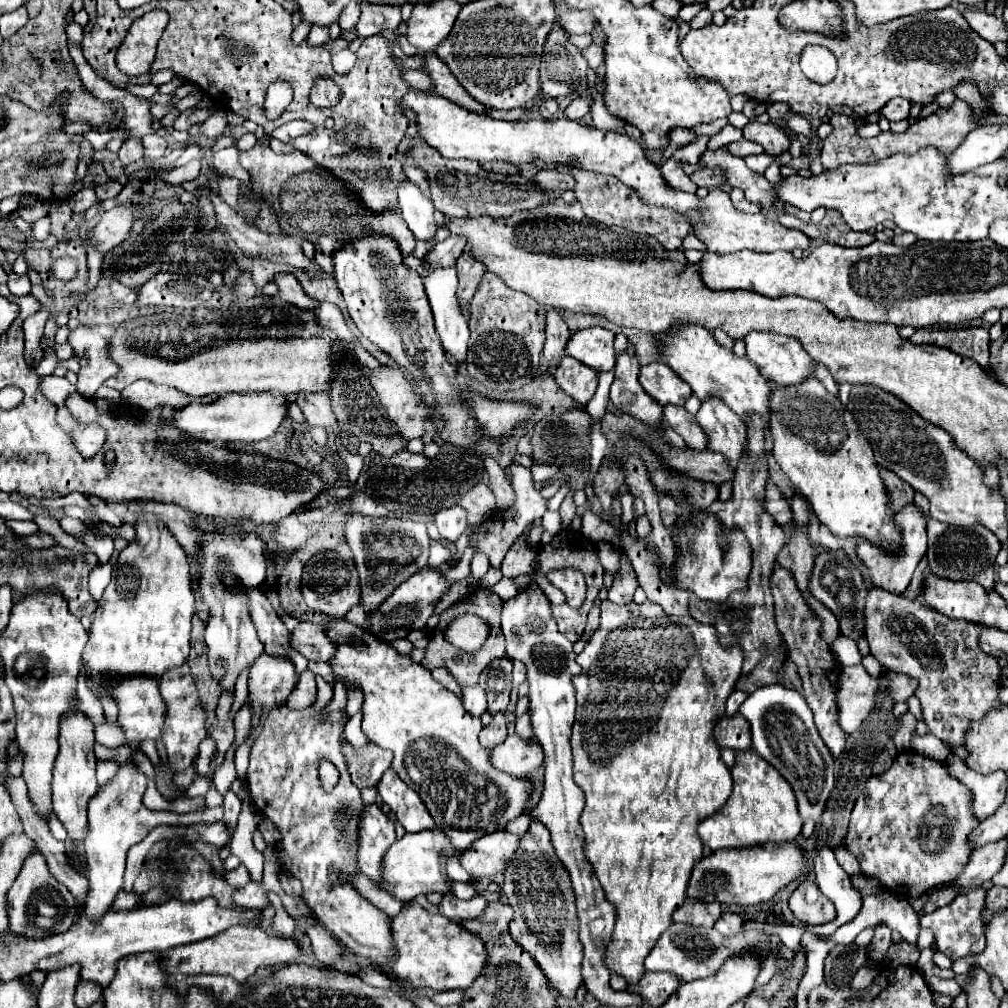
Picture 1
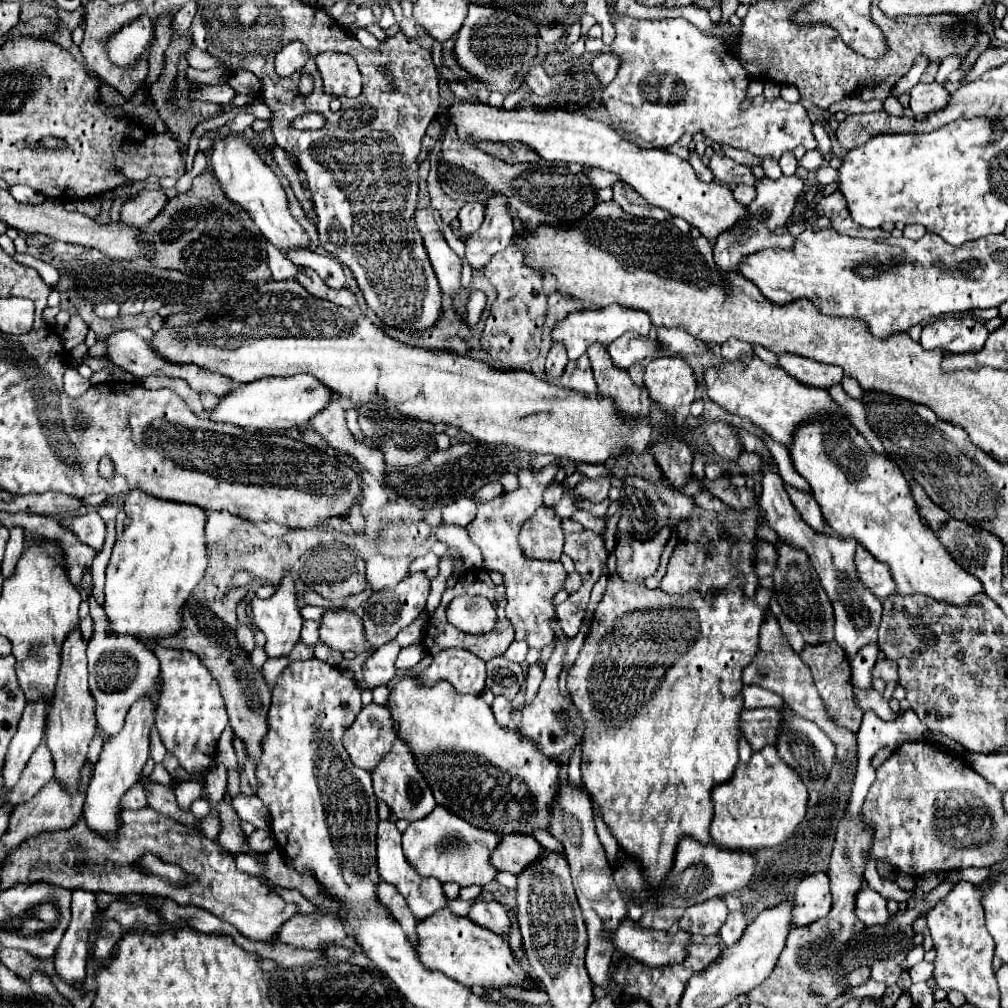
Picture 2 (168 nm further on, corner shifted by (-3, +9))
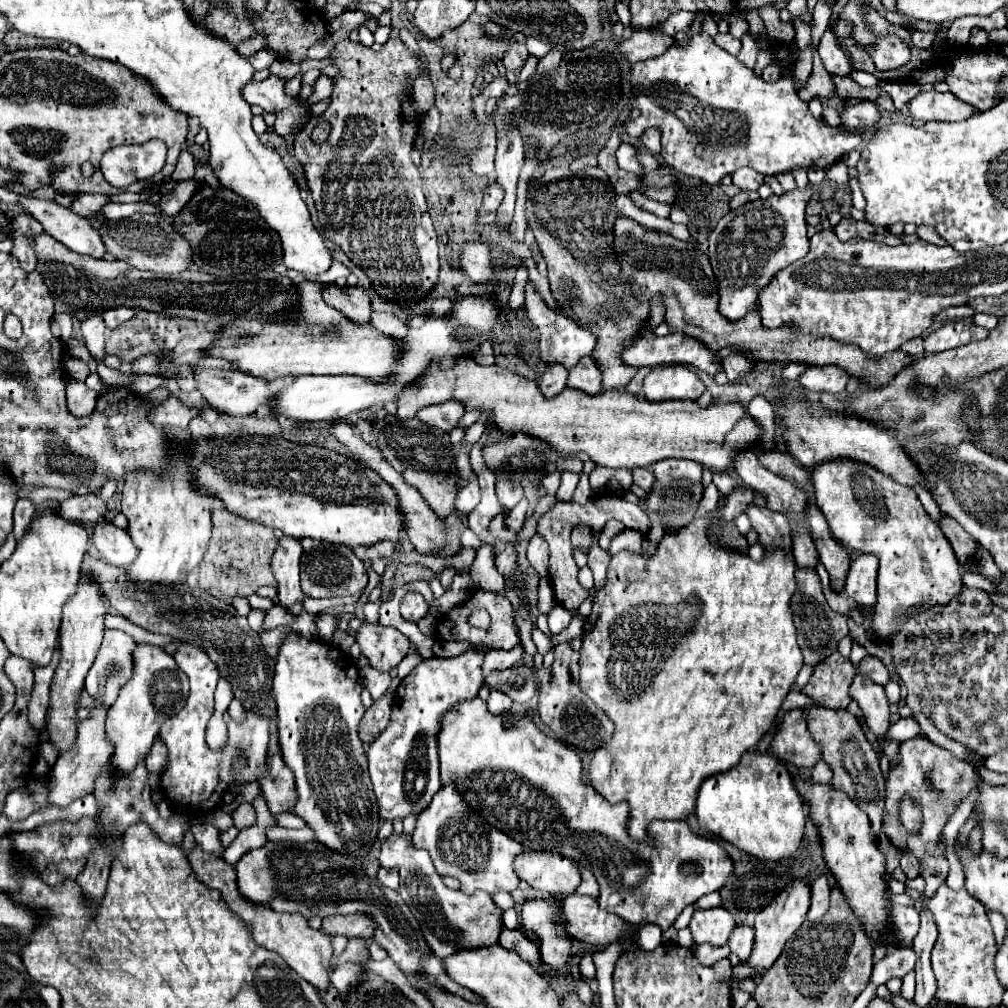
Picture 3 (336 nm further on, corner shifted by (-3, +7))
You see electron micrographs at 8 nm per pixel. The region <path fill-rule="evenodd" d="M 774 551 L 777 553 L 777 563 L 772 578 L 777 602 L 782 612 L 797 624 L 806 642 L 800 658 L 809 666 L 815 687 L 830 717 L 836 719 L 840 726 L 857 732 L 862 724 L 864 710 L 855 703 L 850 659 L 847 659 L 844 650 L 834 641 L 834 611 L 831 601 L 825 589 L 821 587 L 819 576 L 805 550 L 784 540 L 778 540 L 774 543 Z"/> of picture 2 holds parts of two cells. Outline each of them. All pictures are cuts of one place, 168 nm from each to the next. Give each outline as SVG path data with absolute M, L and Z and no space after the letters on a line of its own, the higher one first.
M784 540L774 543L777 553L772 578L776 598L782 612L795 624L806 645L816 645L834 641L834 611L825 589L821 587L819 576L813 568L809 556L800 547L792 546Z
M837 642L821 643L816 645L805 645L800 654L801 660L812 672L813 681L819 696L821 696L828 714L836 719L840 726L845 726L852 732L857 732L862 724L864 710L861 710L855 703L854 687L852 686L852 670L850 659L847 659L845 652Z

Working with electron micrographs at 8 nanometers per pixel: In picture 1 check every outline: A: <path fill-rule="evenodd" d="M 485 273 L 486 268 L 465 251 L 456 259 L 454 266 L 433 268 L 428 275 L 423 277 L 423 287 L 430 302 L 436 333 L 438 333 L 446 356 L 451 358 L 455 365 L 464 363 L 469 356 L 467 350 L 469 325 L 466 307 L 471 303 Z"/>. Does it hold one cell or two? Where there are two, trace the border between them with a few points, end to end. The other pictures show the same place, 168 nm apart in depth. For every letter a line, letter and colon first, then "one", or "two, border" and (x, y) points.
A: two, border (453, 266), (457, 276), (455, 299), (465, 307)

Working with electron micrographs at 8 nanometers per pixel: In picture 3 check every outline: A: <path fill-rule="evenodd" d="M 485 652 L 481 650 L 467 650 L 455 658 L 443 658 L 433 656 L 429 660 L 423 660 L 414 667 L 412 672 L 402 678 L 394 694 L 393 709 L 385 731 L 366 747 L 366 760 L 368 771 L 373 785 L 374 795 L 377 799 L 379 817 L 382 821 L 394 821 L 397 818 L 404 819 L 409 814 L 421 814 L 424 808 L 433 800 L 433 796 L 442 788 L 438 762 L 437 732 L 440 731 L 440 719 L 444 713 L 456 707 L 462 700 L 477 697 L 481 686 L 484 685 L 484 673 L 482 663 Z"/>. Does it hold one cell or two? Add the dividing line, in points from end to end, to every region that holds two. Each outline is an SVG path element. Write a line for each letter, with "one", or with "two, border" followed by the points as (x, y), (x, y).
A: one

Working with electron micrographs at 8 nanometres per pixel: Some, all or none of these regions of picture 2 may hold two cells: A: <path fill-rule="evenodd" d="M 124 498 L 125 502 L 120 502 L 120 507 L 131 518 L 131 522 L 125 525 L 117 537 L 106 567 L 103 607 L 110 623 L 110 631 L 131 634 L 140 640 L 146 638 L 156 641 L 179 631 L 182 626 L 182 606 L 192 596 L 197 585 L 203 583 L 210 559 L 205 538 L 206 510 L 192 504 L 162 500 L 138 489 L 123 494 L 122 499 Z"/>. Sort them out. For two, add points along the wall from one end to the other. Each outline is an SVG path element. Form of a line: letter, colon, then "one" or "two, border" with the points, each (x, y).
A: one

